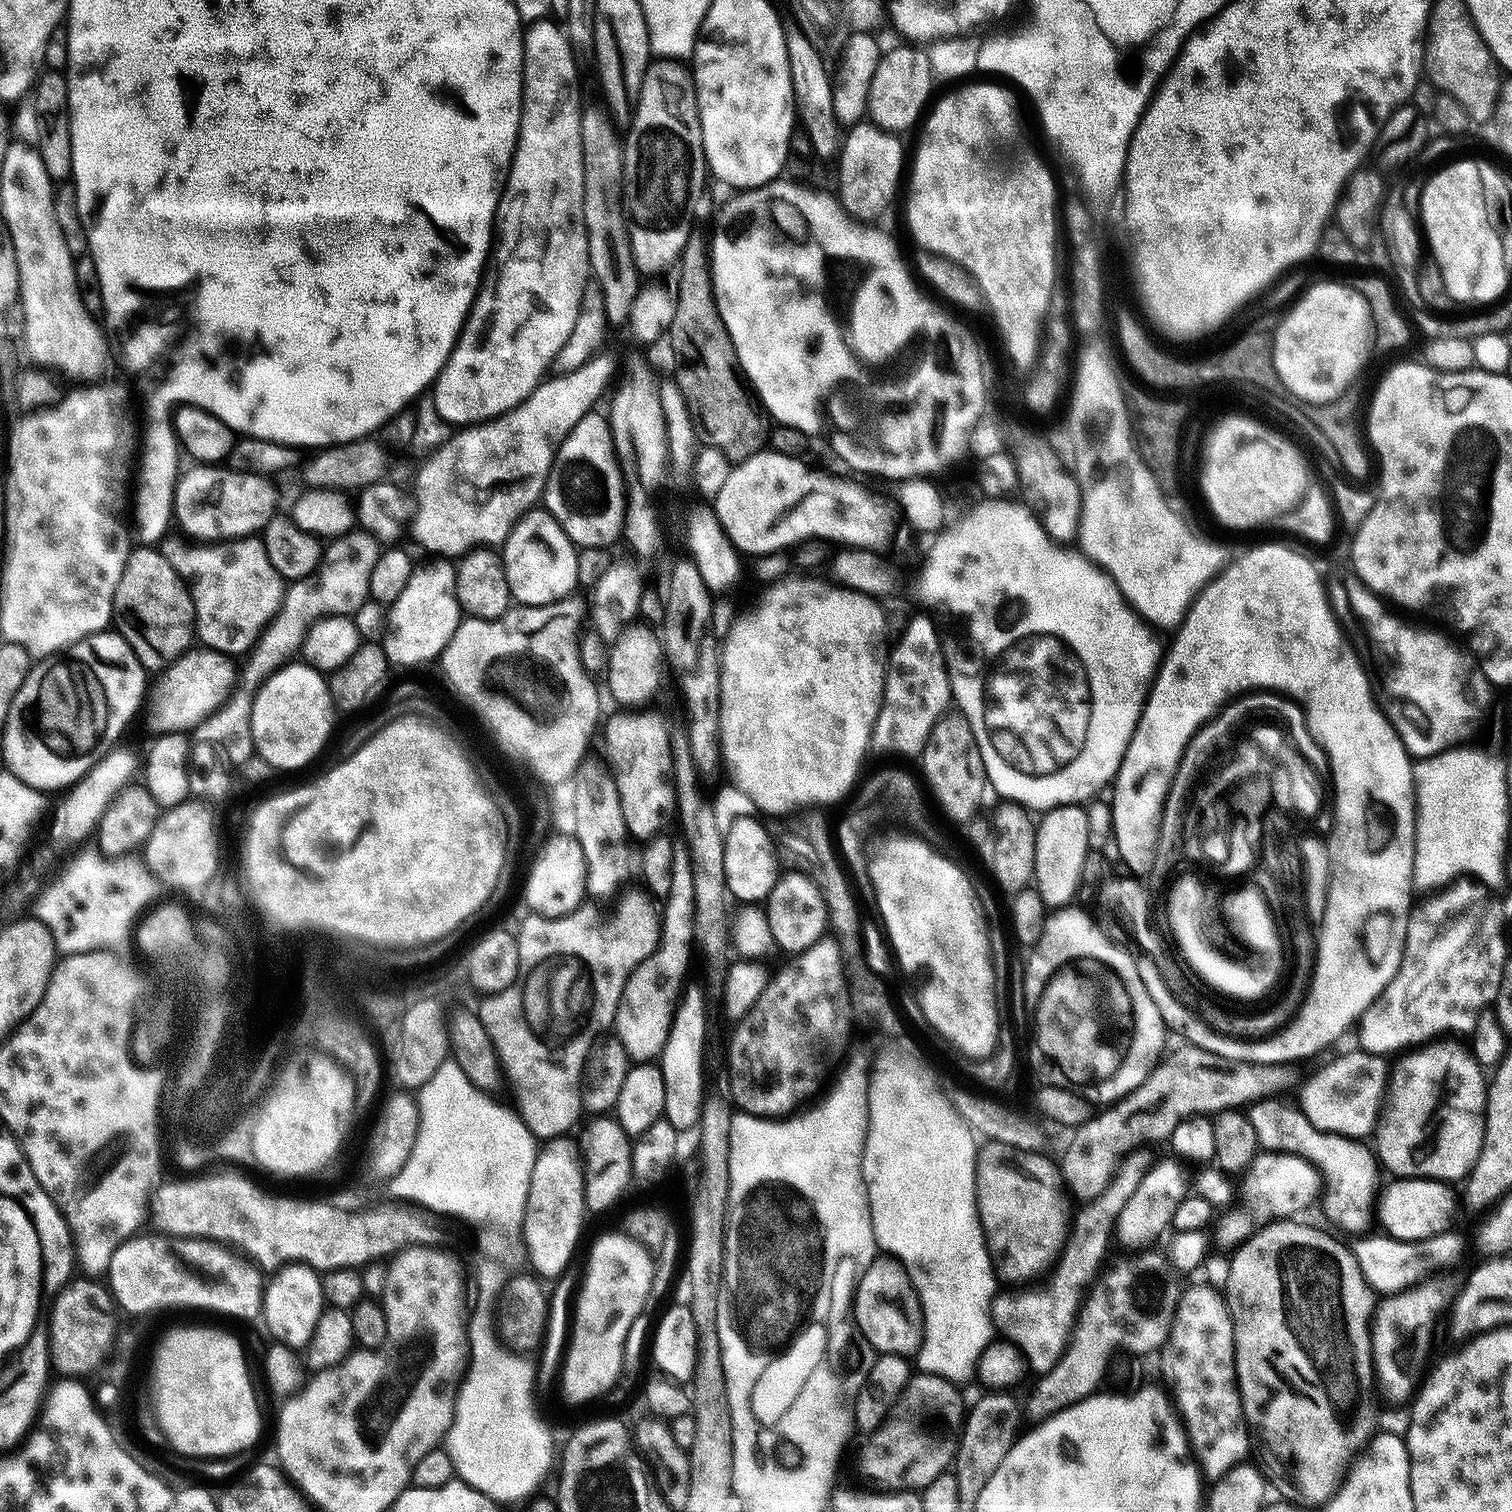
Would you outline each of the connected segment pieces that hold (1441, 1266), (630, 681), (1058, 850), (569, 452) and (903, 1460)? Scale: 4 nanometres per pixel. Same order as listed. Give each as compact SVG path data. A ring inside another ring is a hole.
M1455 1230L1438 1234L1425 1240L1396 1240L1393 1236L1364 1234L1351 1241L1350 1247L1358 1266L1364 1275L1364 1281L1377 1294L1405 1292L1409 1288L1425 1283L1435 1272L1444 1272L1452 1268L1464 1256L1464 1240Z
M633 622L624 629L617 640L611 641L606 652L608 658L608 692L612 700L624 710L640 710L656 696L660 688L660 679L664 676L666 655L659 635L656 636L644 622Z
M1067 804L1061 808L1052 808L1039 817L1034 846L1034 887L1049 909L1071 905L1077 899L1082 866L1089 851L1086 811L1081 805Z
M600 410L587 412L582 422L556 445L552 468L544 482L543 507L566 530L573 544L580 548L608 548L621 539L625 499L607 415Z
M917 1371L915 1374L909 1375L908 1385L902 1390L902 1394L898 1398L898 1402L890 1410L890 1414L882 1422L880 1428L875 1428L873 1432L867 1437L868 1440L860 1448L860 1468L869 1476L872 1480L881 1480L881 1485L884 1486L903 1486L908 1490L923 1490L926 1486L930 1486L930 1482L934 1482L934 1478L938 1478L944 1472L949 1471L953 1467L954 1461L956 1459L956 1446L958 1443L958 1429L963 1425L964 1418L966 1415L966 1400L960 1397L960 1392L955 1383L941 1376L935 1376L929 1372Z

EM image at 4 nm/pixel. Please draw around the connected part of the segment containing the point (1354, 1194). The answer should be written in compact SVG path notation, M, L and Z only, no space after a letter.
M1267 1098L1258 1100L1247 1109L1248 1121L1254 1126L1256 1137L1261 1149L1270 1152L1289 1152L1295 1156L1306 1158L1310 1163L1320 1169L1325 1188L1322 1192L1322 1205L1324 1212L1340 1227L1345 1228L1352 1234L1364 1234L1369 1231L1368 1223L1371 1225L1374 1220L1374 1203L1378 1195L1378 1183L1376 1184L1376 1168L1378 1169L1378 1157L1367 1143L1356 1138L1339 1136L1333 1132L1323 1132L1318 1130L1306 1118L1306 1114L1300 1111L1295 1103L1283 1104L1280 1098Z

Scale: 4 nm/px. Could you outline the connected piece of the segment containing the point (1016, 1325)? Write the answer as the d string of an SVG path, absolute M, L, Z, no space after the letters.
M1137 1150L1125 1156L1104 1193L1079 1205L1076 1216L1074 1212L1071 1217L1064 1245L1054 1260L1056 1269L1037 1292L1000 1290L992 1299L993 1329L1019 1350L1024 1356L1025 1365L1031 1371L1033 1368L1036 1374L1049 1372L1068 1345L1068 1337L1072 1335L1072 1326L1076 1322L1076 1313L1080 1310L1086 1289L1095 1281L1105 1263L1108 1243L1113 1243L1116 1217L1133 1197L1134 1190L1154 1163L1154 1156L1148 1152L1151 1151Z

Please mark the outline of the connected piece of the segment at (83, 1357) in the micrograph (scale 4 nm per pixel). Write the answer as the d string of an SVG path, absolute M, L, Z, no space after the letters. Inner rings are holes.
M76 1278L65 1283L63 1285L64 1289L57 1294L56 1301L52 1304L52 1313L46 1317L48 1325L48 1358L51 1367L55 1371L57 1368L60 1371L59 1375L64 1378L85 1378L84 1376L90 1375L100 1363L103 1365L111 1357L115 1342L118 1327L118 1319L116 1320L118 1305L112 1299L111 1291L101 1281L101 1285L96 1281L99 1279L84 1279L88 1280Z

